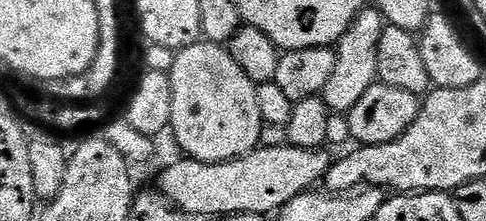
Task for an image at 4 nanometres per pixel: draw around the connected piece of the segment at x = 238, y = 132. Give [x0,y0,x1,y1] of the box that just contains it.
[168,41,263,162]

